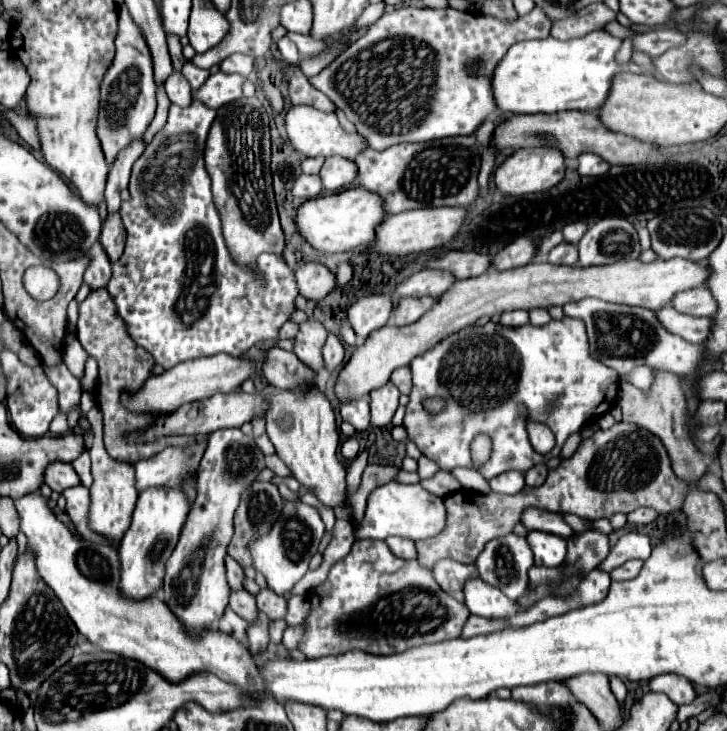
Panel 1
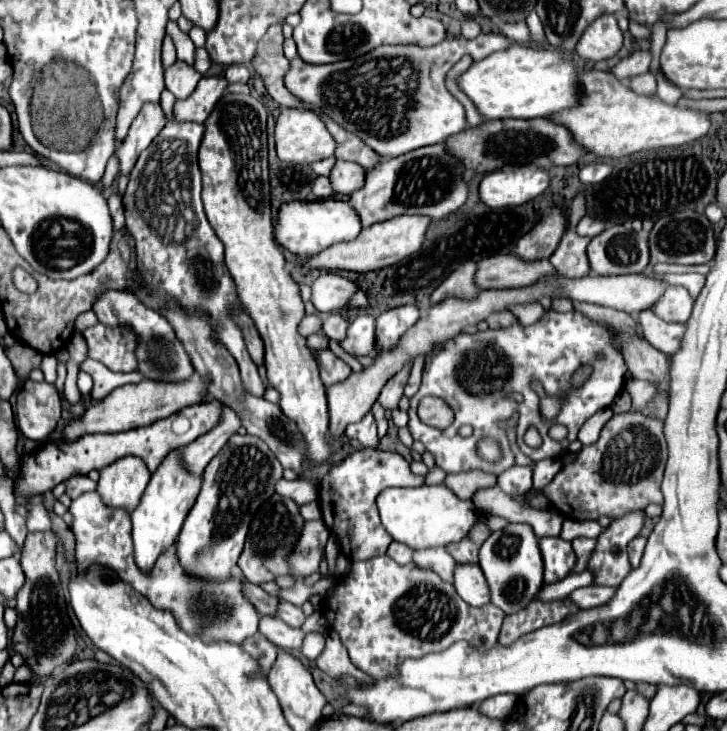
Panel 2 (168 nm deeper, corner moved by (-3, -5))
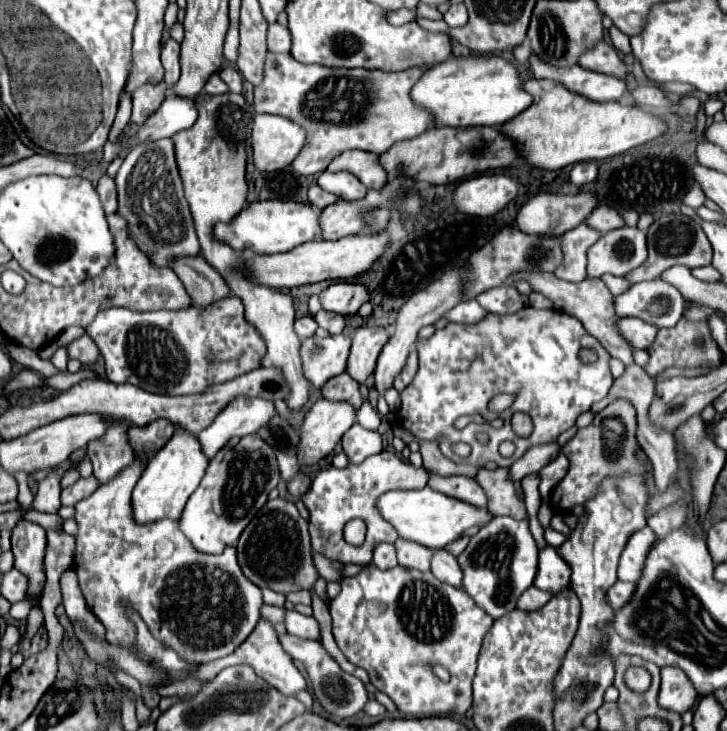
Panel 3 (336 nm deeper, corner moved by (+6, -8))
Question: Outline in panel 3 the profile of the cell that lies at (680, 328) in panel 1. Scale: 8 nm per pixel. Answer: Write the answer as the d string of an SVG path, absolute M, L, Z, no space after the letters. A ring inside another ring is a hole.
M617 318L617 328L621 330L621 336L625 336L625 340L631 340L637 350L649 350L659 330L657 326L647 324L639 318Z

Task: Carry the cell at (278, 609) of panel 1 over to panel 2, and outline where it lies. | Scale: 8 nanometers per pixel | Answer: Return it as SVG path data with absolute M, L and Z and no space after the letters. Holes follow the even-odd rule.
M280 601L278 617L280 617L284 623L288 623L290 627L302 627L302 623L306 621L304 611L302 611L298 605L292 605L292 603L288 603L288 601Z

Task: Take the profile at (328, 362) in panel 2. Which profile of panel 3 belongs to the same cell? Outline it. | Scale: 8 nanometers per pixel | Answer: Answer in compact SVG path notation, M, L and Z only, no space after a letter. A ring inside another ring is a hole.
M343 372L341 376L333 376L321 386L321 394L327 400L345 400L351 402L355 408L361 406L361 394L359 394L359 384Z

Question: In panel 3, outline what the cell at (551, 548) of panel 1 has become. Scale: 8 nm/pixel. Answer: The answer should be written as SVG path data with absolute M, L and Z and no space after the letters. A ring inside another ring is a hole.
M545 546L539 550L539 568L537 568L537 576L535 576L537 588L541 588L541 590L553 588L555 592L561 592L563 588L569 586L569 576L571 576L571 568L561 558L557 548Z

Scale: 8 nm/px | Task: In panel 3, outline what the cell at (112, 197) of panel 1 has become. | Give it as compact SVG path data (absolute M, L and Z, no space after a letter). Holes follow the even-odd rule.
M157 84L153 88L139 88L133 94L133 114L131 114L131 124L133 126L143 126L143 122L157 112L161 102L167 96L165 84Z

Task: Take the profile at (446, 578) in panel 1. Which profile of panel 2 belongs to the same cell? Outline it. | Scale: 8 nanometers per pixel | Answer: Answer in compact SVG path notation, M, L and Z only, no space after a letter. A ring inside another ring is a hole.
M432 547L432 549L416 549L414 551L414 563L418 567L436 571L444 581L452 583L452 573L454 573L454 565L456 561L450 557L450 553L446 553L444 547Z

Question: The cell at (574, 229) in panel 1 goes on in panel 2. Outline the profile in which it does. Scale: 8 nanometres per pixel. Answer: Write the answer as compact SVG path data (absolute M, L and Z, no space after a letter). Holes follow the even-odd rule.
M584 215L576 227L576 231L584 237L596 237L598 233L602 233L602 229L606 227L606 223L598 217L590 217L590 215Z

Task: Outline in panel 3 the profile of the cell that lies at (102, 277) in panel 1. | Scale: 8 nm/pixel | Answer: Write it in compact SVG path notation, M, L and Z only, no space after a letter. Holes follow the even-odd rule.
M227 296L213 308L137 312L129 308L101 310L85 328L95 340L105 360L107 378L113 384L133 384L157 394L193 394L209 384L233 380L261 366L265 344L255 328L245 322L243 304L237 296Z

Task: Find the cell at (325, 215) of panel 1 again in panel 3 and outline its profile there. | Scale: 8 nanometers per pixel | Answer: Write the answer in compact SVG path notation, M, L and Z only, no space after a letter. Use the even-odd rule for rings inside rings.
M265 200L249 204L239 216L229 224L217 224L215 236L229 242L235 250L249 250L255 254L279 254L297 248L299 244L321 238L319 212L311 204L301 204L293 200Z

